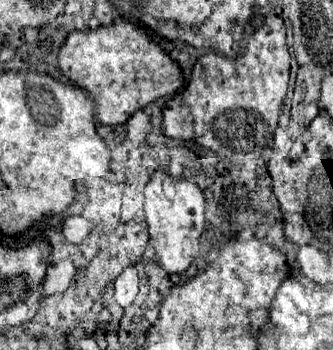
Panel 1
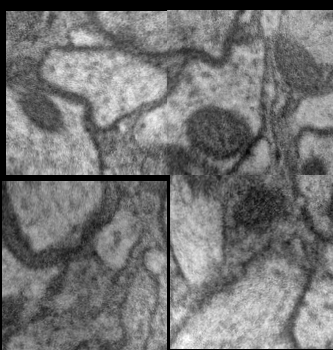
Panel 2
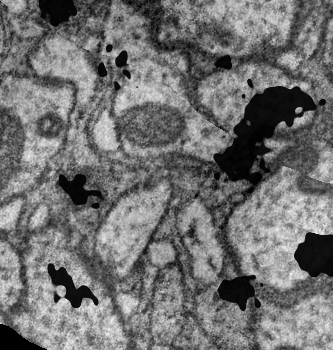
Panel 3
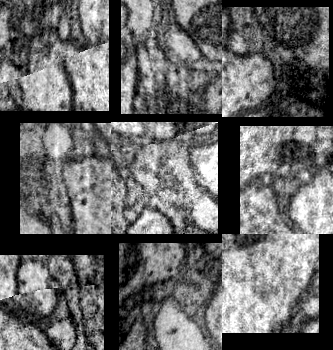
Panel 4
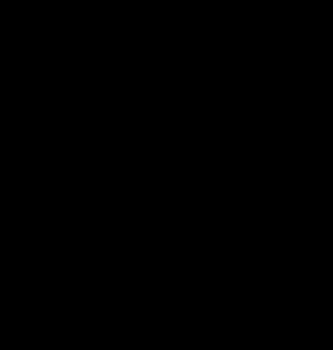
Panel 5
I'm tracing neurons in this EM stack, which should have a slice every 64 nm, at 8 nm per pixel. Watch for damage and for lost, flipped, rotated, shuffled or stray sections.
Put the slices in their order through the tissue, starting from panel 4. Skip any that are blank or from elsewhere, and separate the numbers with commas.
4, 3, 2, 1

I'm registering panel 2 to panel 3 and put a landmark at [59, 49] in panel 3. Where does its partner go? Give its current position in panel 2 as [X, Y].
[327, 108]

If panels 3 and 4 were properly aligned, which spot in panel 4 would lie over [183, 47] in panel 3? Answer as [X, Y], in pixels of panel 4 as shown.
[260, 180]

